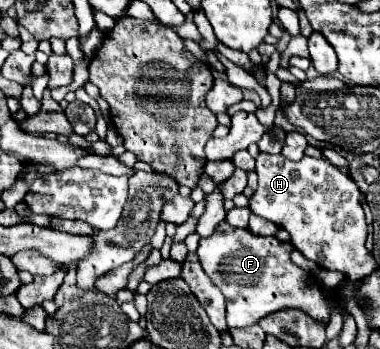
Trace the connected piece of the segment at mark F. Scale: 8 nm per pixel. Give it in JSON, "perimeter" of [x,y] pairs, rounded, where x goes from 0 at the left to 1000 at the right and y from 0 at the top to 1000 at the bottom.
{"perimeter":[[[592,630],[566,653],[566,665],[550,682],[529,682],[524,711],[518,711],[518,734],[524,734],[534,779],[555,797],[555,808],[587,837],[587,848],[597,860],[597,928],[603,928],[603,940],[645,940],[645,934],[676,928],[682,911],[692,911],[697,900],[750,888],[750,883],[782,883],[845,928],[866,928],[866,911],[871,911],[882,883],[892,888],[897,905],[918,900],[908,883],[908,854],[887,831],[882,831],[882,848],[866,848],[834,814],[824,785],[792,774],[787,762],[776,762],[766,751],[766,739],[761,739],[766,716],[771,716],[771,705],[761,693],[734,693],[724,676],[655,670],[655,659],[634,659],[624,648],[608,648]]]}

